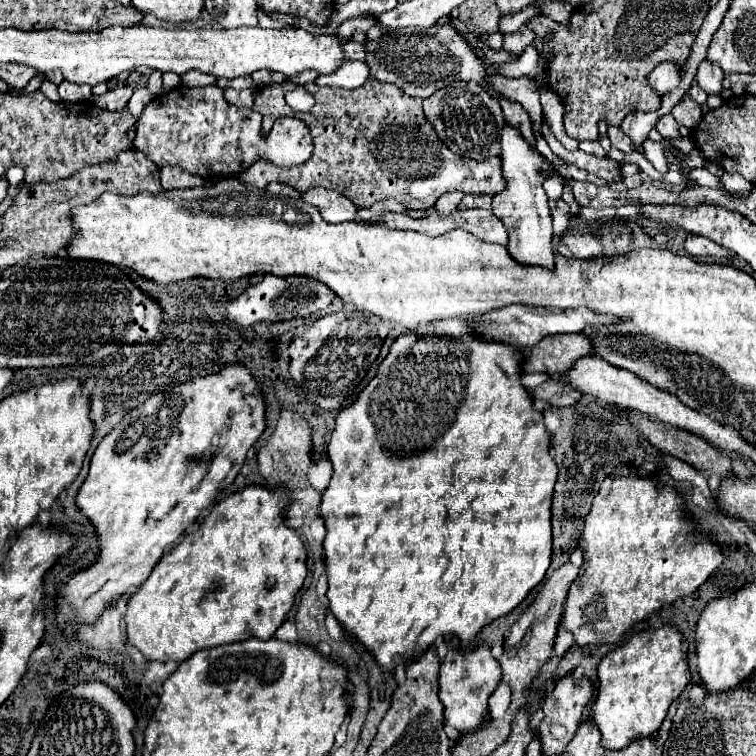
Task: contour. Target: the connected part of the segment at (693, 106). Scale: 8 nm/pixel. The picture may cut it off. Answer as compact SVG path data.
M683 97L675 107L673 107L673 117L677 119L679 125L687 127L687 129L693 129L697 125L697 121L701 121L703 113L701 113L701 107L691 99L691 97Z

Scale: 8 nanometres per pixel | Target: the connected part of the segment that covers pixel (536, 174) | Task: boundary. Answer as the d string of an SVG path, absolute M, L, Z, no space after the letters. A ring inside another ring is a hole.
M505 125L501 135L501 161L507 179L507 189L493 197L493 213L503 221L503 225L513 231L513 259L525 265L553 265L551 253L551 213L547 205L547 195L543 191L541 171L549 169L549 163L543 155L533 151L517 129Z

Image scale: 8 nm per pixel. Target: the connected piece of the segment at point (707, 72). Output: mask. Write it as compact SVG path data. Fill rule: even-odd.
M707 59L699 63L699 71L695 75L695 81L707 95L721 95L723 79L725 79L725 73L717 63L709 63Z

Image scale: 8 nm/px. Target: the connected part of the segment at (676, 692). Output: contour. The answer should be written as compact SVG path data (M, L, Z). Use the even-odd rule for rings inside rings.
M675 627L643 631L603 657L597 667L599 689L593 703L593 723L601 731L601 747L617 751L661 727L669 705L681 695L691 675L681 655L681 633Z

